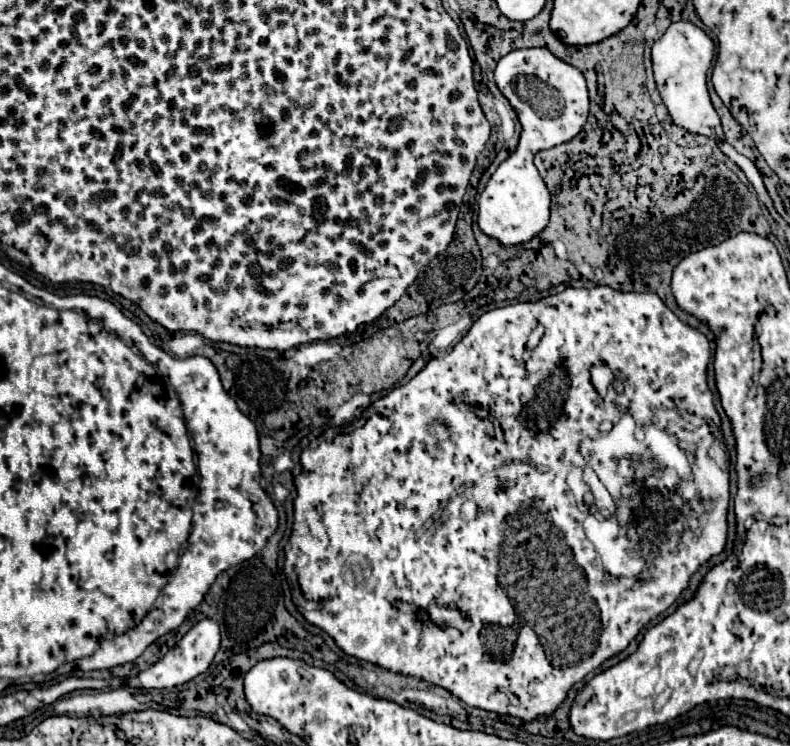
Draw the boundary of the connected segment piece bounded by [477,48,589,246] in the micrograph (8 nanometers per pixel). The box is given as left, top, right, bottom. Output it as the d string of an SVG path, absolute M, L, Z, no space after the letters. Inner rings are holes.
M523 48L503 56L495 68L495 84L511 102L523 130L515 152L489 178L479 198L477 222L487 236L503 246L513 246L529 242L549 222L551 196L545 182L535 180L533 156L543 148L569 142L581 132L589 114L589 96L581 72L557 60L547 48Z

